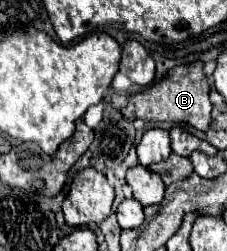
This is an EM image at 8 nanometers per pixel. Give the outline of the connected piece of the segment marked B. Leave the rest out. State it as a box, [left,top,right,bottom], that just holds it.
[121,62,211,130]

